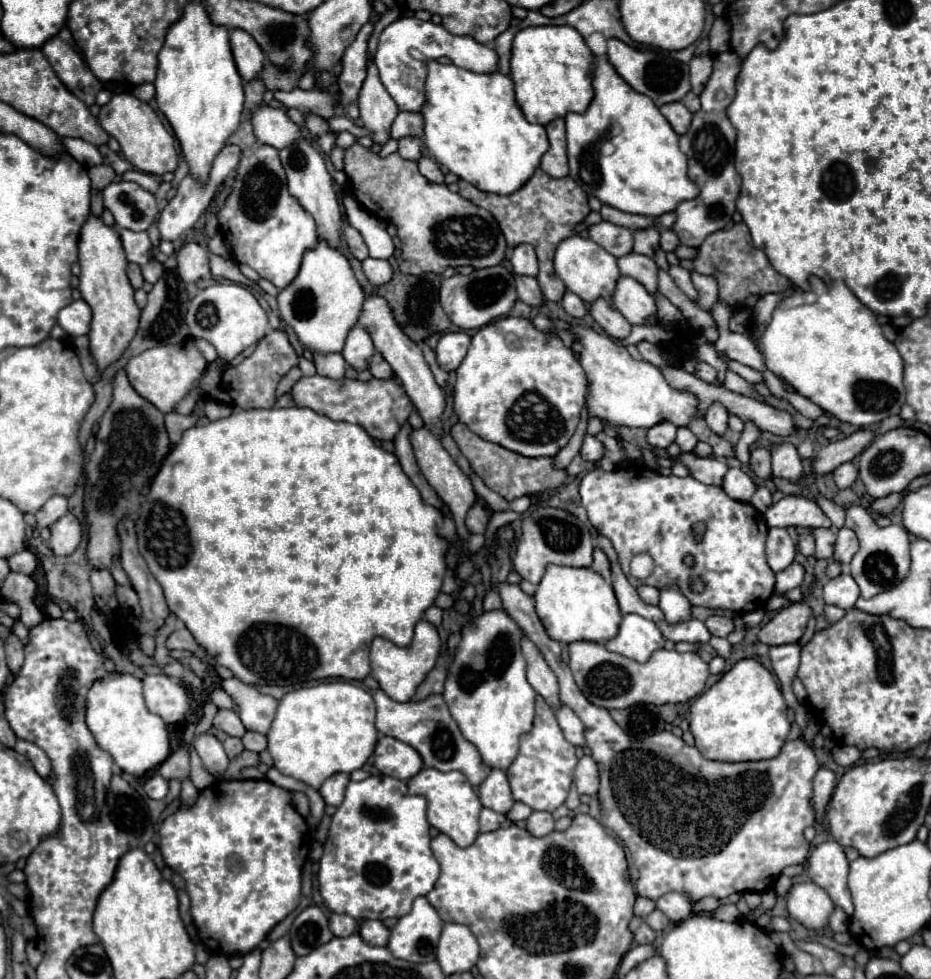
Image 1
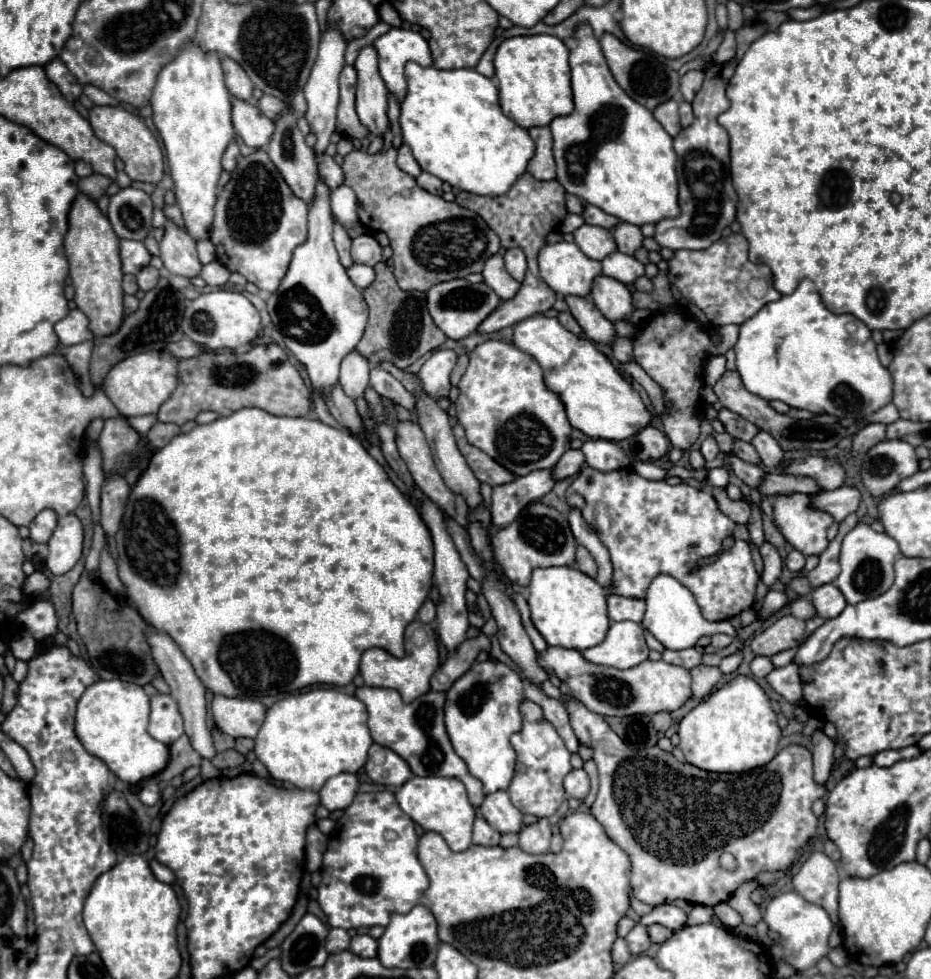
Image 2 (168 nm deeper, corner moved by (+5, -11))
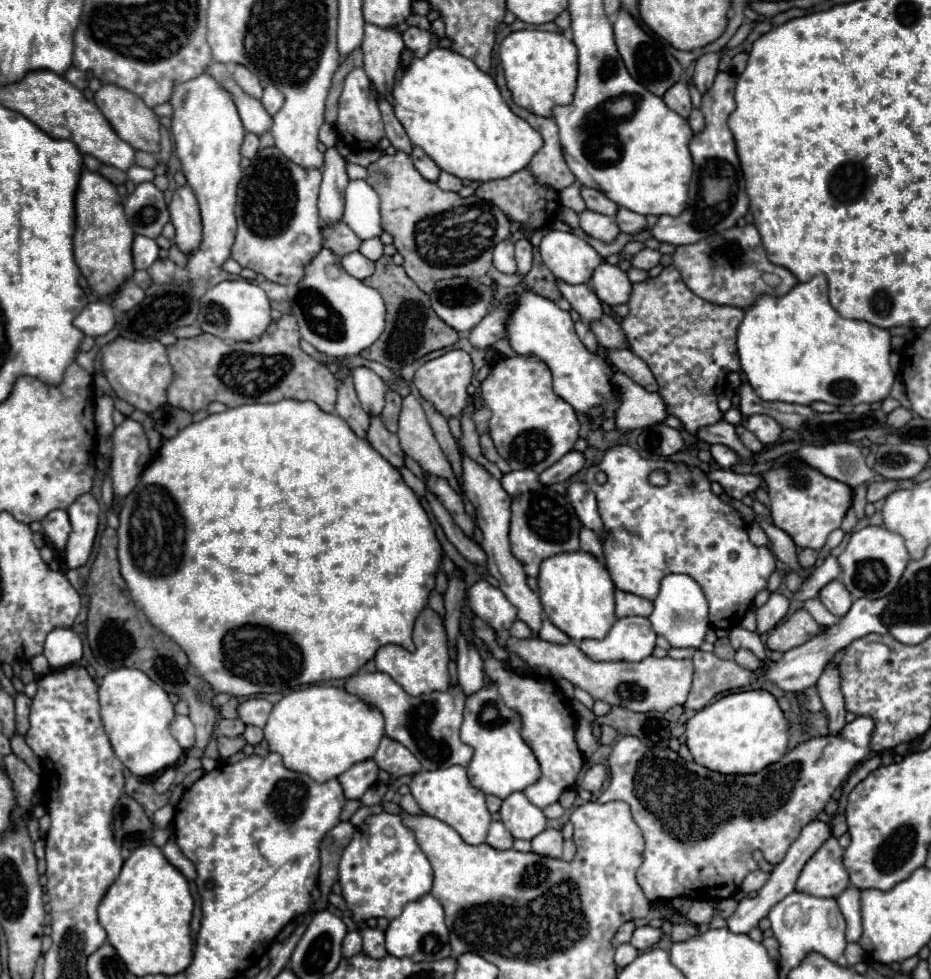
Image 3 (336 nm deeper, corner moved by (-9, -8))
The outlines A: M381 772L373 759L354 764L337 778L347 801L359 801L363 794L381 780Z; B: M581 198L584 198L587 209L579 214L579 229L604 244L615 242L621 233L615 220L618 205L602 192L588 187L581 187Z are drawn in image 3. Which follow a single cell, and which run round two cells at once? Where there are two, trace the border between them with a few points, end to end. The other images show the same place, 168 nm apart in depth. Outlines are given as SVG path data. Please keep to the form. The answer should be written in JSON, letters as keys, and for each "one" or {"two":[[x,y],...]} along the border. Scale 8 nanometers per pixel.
{"A":"one","B":{"two":[[586,209],[610,215],[614,218]]}}

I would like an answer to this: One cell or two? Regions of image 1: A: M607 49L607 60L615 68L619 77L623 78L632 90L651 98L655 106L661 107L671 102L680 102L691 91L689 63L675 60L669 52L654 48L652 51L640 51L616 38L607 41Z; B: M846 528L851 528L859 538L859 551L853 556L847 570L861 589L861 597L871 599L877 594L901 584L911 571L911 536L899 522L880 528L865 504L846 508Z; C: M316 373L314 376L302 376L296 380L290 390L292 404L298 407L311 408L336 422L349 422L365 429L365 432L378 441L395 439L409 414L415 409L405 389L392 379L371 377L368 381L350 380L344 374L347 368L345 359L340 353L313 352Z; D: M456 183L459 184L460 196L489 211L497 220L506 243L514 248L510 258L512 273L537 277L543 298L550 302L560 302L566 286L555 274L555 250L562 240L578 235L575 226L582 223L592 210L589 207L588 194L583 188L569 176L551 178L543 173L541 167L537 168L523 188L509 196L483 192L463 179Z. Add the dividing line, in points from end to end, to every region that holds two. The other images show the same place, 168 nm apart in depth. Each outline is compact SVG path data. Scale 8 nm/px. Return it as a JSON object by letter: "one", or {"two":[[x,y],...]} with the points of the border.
{"A":"one","B":"one","C":{"two":[[317,374],[337,379],[344,377]]},"D":{"two":[[513,247],[519,243],[528,243],[532,247],[538,261],[536,276]]}}

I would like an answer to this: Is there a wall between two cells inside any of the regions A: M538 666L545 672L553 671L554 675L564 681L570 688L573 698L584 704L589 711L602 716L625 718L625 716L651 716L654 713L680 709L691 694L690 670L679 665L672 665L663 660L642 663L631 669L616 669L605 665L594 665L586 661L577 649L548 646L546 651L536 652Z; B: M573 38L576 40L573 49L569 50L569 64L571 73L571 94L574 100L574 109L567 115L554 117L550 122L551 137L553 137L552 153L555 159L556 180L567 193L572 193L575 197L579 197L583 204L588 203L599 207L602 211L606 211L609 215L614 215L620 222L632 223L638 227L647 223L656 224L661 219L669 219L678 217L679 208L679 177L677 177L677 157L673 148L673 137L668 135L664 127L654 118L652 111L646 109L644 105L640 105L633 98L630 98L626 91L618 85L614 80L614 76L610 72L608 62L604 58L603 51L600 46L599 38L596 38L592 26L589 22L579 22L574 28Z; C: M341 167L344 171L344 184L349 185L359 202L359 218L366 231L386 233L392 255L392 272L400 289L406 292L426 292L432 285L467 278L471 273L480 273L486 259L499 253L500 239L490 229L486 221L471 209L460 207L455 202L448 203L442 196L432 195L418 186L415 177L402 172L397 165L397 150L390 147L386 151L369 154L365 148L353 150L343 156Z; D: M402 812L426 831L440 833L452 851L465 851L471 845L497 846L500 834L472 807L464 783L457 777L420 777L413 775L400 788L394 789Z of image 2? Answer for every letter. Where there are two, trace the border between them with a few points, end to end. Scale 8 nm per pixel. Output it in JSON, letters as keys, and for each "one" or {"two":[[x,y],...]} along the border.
{"A":"one","B":"one","C":"one","D":{"two":[[476,814],[472,824],[473,843]]}}

